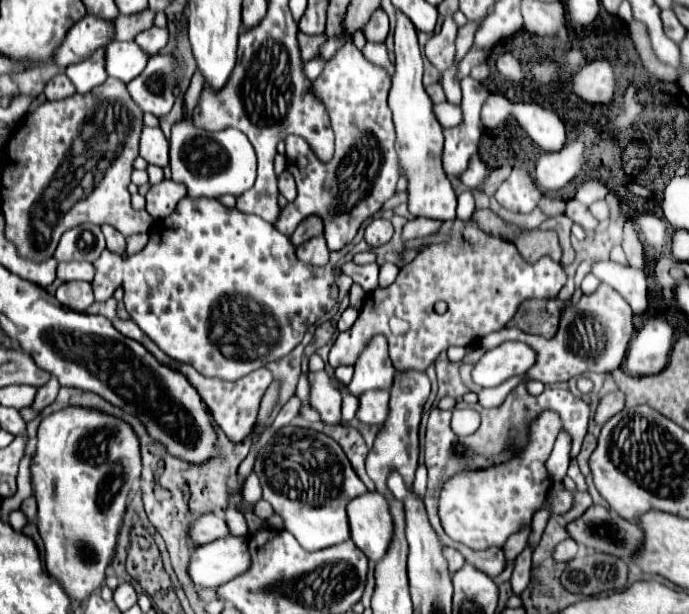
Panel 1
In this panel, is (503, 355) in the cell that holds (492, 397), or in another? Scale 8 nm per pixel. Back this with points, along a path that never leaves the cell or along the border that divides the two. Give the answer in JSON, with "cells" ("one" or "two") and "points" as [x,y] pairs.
{"cells":"two","points":[[481,388],[497,387],[497,385],[501,385],[501,383],[515,375],[528,374]]}

